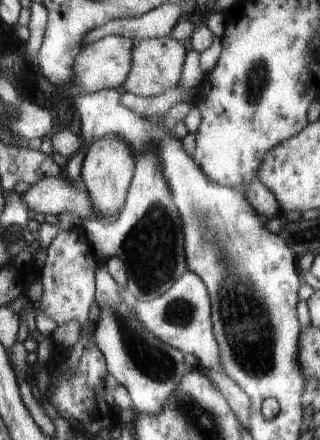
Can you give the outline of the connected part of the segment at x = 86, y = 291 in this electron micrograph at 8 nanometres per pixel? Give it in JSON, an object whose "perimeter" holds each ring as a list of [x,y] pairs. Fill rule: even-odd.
{"perimeter":[[[84,226],[62,231],[45,252],[44,284],[45,296],[40,308],[52,315],[61,327],[78,320],[81,324],[96,319],[97,313],[97,270],[100,260],[91,245]]]}

